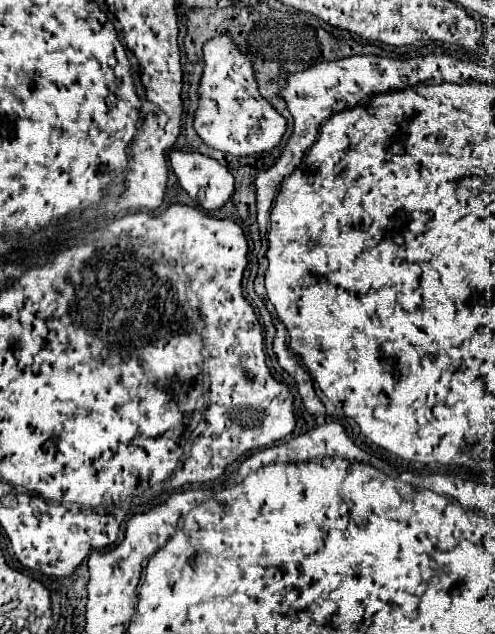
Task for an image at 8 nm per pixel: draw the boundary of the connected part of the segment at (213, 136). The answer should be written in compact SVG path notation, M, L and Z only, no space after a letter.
M217 32L203 46L205 70L199 86L199 108L195 112L195 130L201 140L233 156L269 154L279 146L285 134L285 118L259 94L255 68L227 32Z

